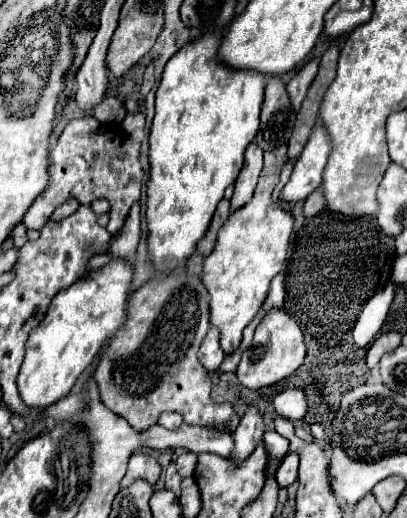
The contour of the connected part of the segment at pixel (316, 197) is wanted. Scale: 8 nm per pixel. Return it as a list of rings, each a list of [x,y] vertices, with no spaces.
[[[316,189],[302,205],[302,213],[304,217],[316,217],[320,211],[324,209],[324,195],[322,195],[322,189]]]

